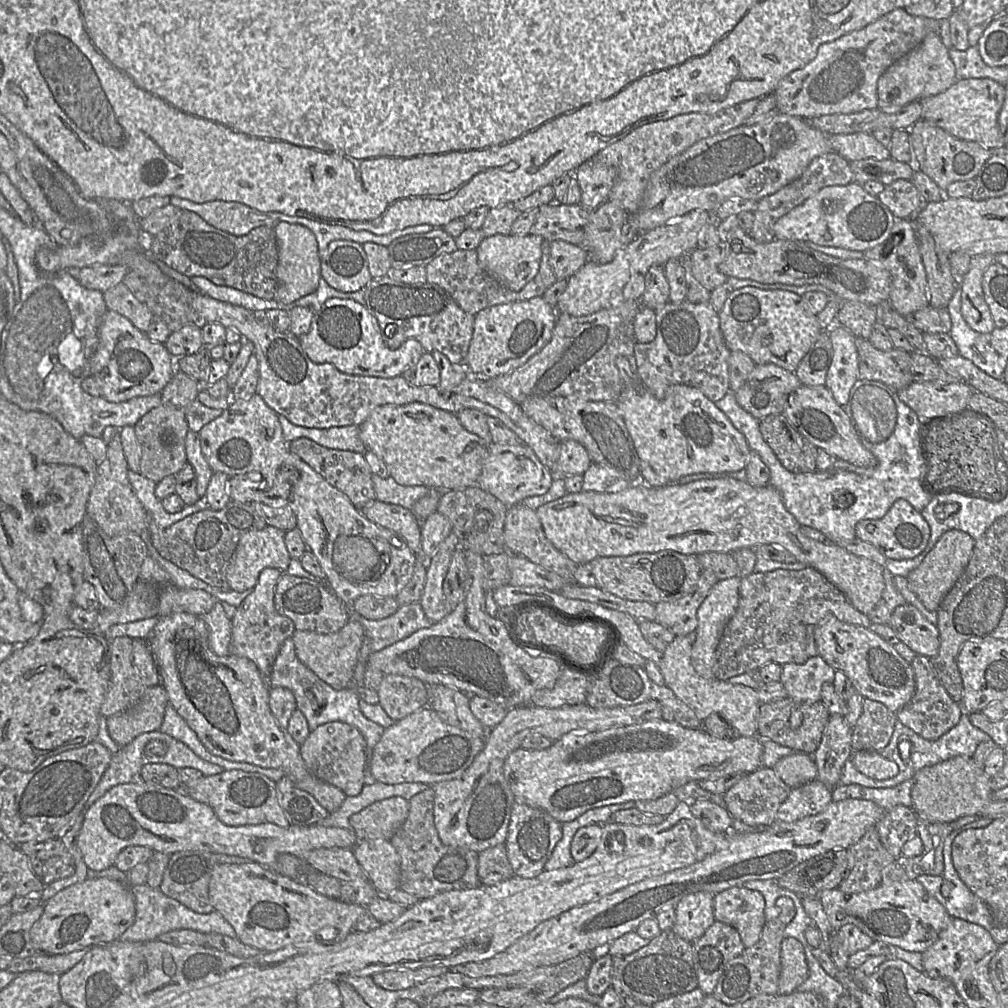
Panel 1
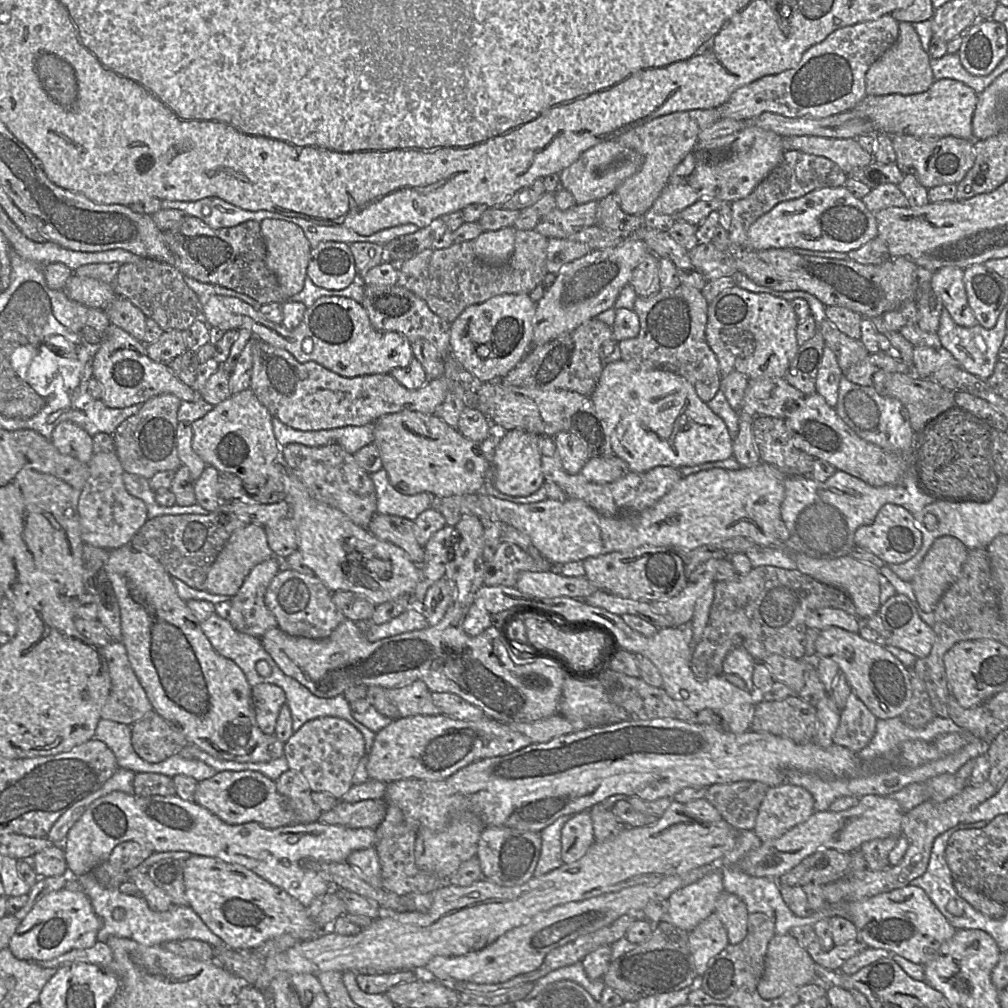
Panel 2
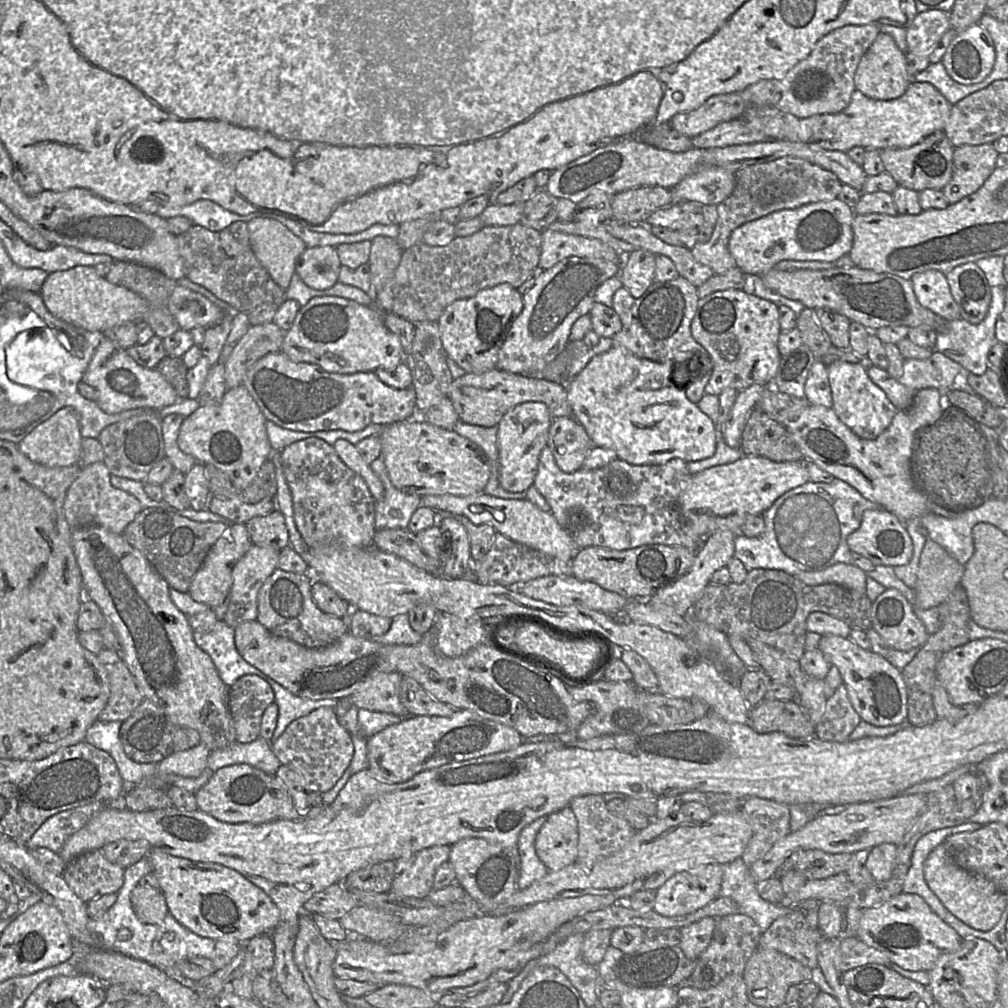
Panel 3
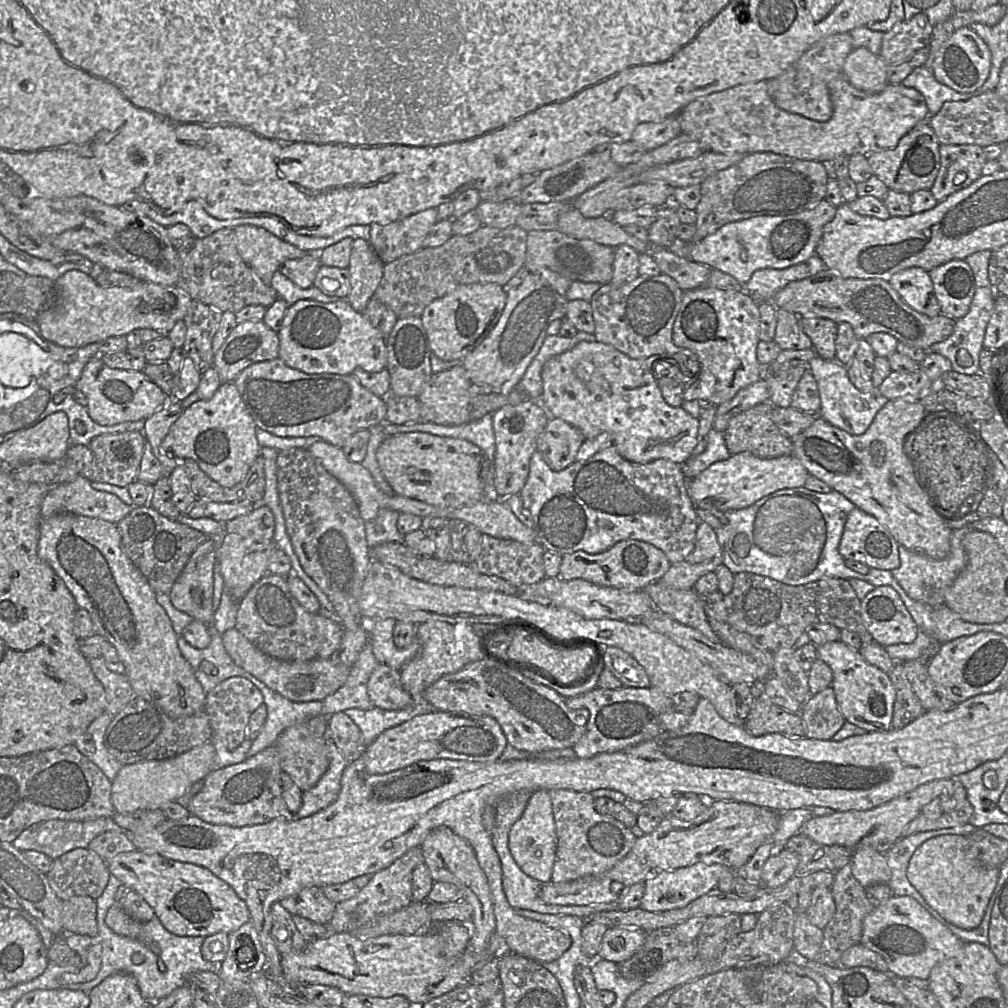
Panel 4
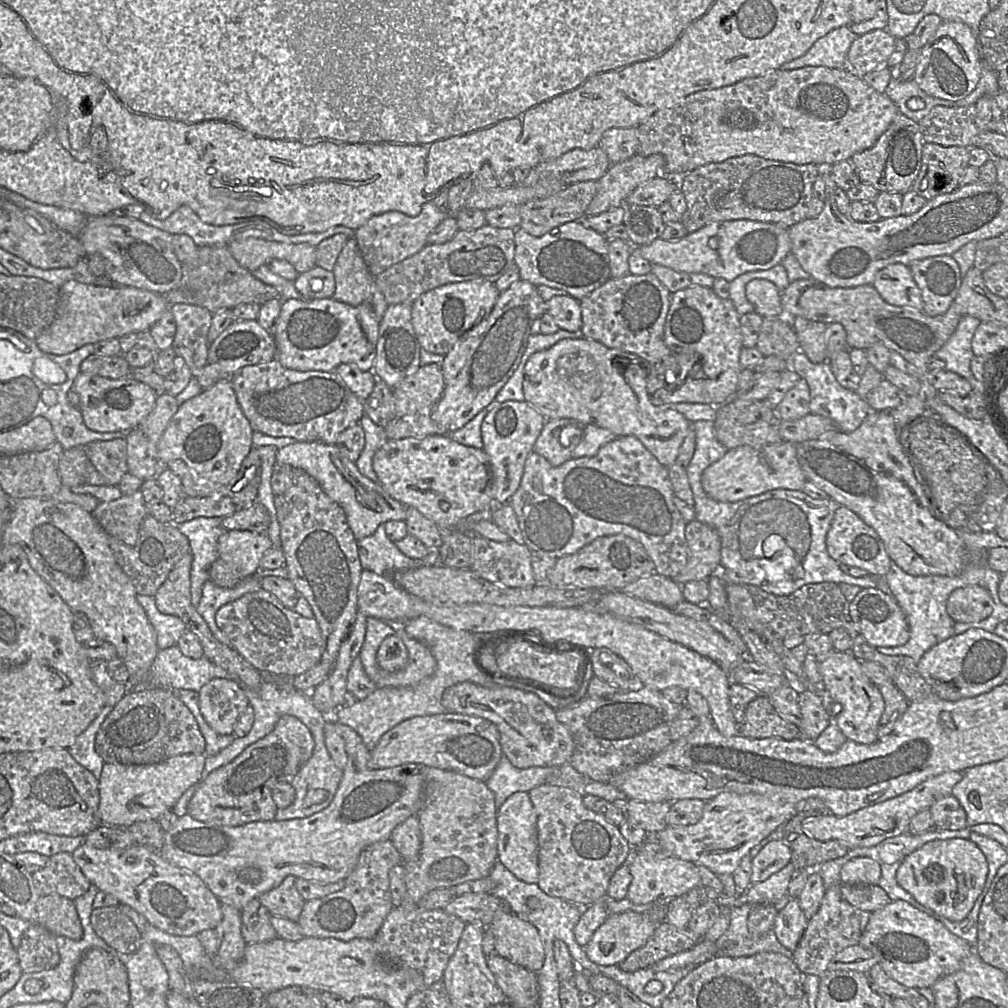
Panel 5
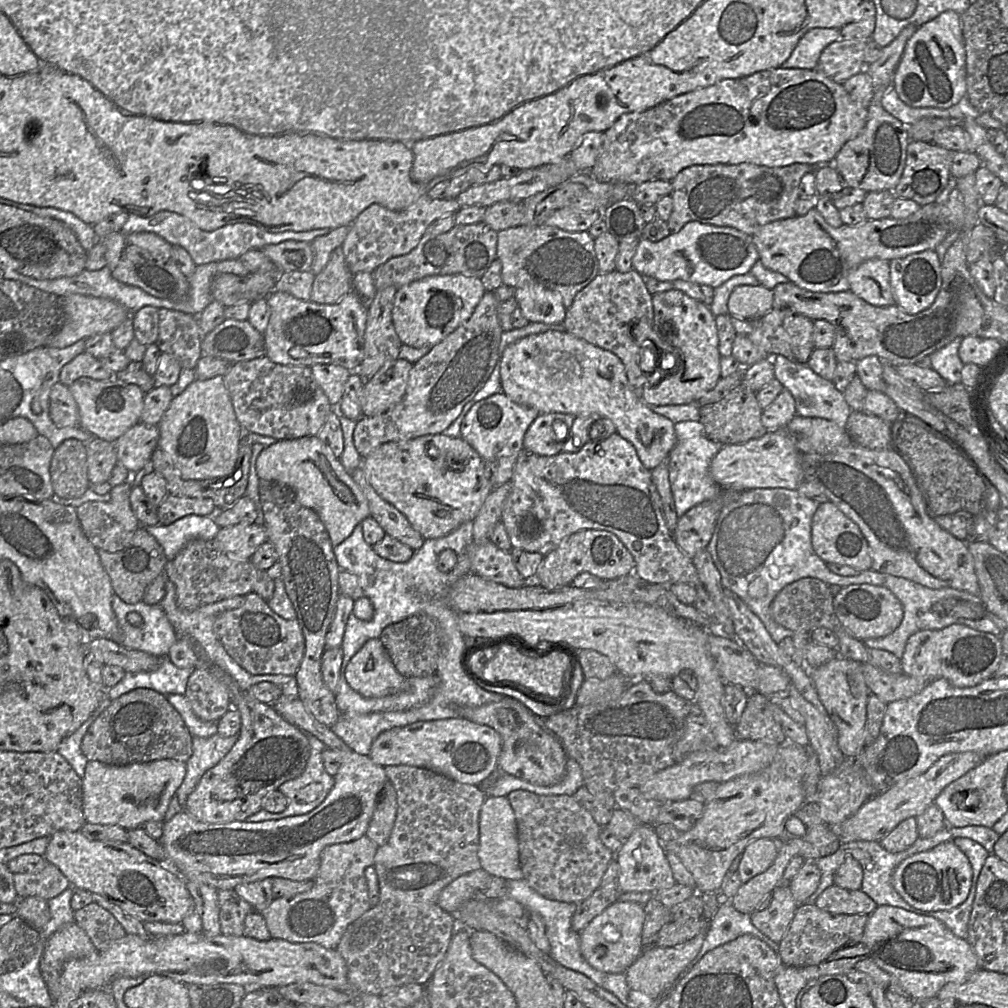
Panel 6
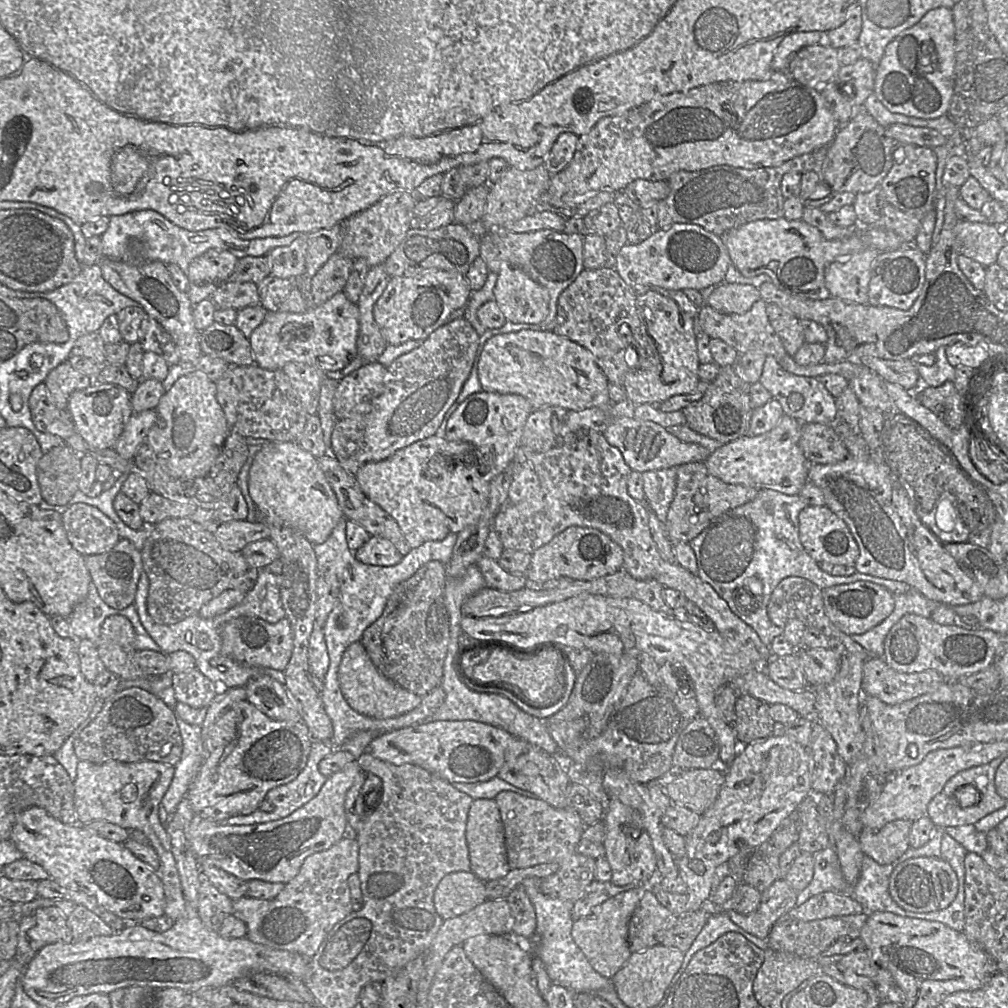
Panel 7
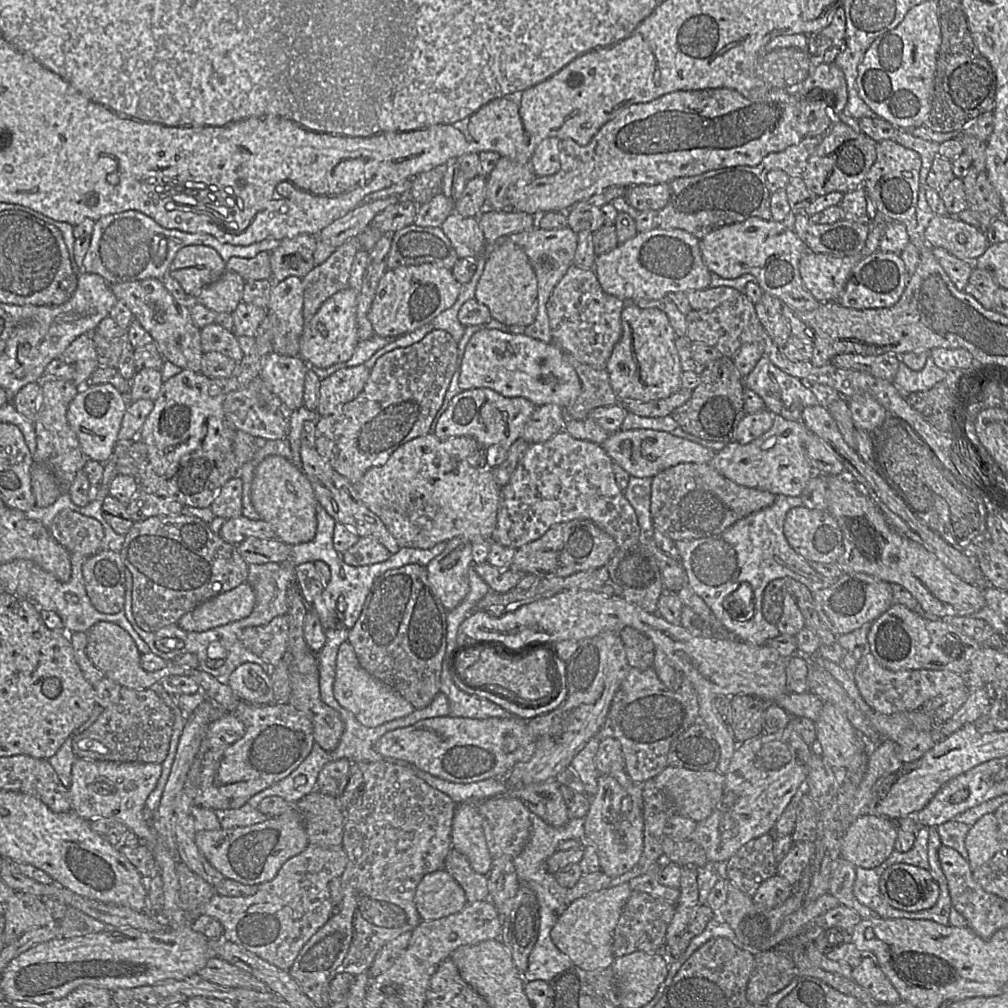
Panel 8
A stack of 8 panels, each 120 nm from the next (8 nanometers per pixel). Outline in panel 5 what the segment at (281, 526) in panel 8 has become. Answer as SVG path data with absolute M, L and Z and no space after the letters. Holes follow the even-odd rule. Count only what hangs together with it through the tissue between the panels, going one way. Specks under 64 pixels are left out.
M297 441L277 450L276 463L300 468L314 478L326 495L344 510L357 541L371 535L386 521L406 519L407 507L392 498L380 484L362 475L355 462L343 455L337 445Z

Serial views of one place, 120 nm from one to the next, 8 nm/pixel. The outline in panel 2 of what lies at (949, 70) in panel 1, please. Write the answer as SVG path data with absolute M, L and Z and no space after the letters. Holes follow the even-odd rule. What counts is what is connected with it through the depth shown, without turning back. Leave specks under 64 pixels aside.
M899 23L899 36L868 69L865 75L866 92L869 96L893 94L910 95L927 91L935 82L931 58L911 23Z

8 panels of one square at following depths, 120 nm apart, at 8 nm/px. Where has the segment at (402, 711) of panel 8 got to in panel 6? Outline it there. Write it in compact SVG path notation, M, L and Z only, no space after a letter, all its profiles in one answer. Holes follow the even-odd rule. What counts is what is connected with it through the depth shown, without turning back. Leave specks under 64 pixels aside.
M379 638L368 640L344 670L347 684L365 698L382 698L410 688L393 665Z

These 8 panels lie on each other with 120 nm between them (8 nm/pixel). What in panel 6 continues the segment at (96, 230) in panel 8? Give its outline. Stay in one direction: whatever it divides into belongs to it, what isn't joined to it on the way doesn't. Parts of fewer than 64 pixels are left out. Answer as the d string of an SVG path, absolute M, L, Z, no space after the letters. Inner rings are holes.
M159 211L149 217L129 214L127 221L120 231L126 234L137 232L155 233L169 244L184 248L190 254L196 265L204 265L211 262L239 259L242 254L250 250L259 250L267 245L278 244L288 240L306 241L310 243L317 237L327 234L330 230L331 229L315 229L273 233L262 230L254 224L238 222L225 225L213 231L204 231L185 216L171 211Z

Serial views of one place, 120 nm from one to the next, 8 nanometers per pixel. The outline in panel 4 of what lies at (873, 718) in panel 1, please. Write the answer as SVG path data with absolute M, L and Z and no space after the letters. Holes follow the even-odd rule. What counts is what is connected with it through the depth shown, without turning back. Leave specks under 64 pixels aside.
M832 687L810 695L803 704L800 715L805 737L830 740L845 723Z

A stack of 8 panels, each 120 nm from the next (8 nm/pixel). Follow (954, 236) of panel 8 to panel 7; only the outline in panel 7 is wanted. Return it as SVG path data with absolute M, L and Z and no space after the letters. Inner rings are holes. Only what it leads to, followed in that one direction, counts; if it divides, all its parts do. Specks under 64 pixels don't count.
M958 221L953 228L957 251L978 263L987 267L996 263L997 256L1002 247L1006 244L1003 238L1002 228L990 223Z

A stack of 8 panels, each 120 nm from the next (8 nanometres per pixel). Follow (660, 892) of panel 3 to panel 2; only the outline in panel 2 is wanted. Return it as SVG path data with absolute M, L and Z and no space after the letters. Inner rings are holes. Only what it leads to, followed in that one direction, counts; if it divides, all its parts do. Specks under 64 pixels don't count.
M718 867L697 882L674 891L667 899L669 907L664 920L691 932L714 913L716 901L723 891L723 875Z

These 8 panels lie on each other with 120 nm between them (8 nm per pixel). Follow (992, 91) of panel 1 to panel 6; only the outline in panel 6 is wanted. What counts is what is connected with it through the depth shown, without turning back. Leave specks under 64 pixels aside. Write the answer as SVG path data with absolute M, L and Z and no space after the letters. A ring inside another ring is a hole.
M772 68L743 78L725 79L712 86L678 95L645 111L630 112L621 115L609 129L603 132L602 152L588 173L599 182L623 182L636 186L650 180L672 181L683 169L695 165L751 163L760 166L782 167L795 163L806 163L809 165L833 163L843 145L855 138L862 131L867 115L867 107L854 101L844 89L842 83L832 80L815 69Z

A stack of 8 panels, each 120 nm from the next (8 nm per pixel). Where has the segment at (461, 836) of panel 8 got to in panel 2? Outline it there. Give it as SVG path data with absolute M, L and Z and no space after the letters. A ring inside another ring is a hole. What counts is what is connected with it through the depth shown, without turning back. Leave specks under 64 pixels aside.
M588 811L574 814L561 831L561 858L564 864L582 858L594 844L594 832Z

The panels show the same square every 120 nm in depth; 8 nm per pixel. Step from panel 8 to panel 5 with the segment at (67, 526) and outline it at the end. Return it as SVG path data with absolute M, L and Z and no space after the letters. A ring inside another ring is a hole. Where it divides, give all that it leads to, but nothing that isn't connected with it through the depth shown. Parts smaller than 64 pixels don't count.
M139 490L117 500L101 502L91 514L110 537L134 545L147 509Z

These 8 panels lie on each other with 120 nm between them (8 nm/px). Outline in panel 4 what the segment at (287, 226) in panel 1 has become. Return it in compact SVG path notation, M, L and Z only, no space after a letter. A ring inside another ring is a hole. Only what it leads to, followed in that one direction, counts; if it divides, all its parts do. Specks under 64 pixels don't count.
M253 225L232 227L238 253L245 263L271 285L273 274L289 259L302 258L306 251L280 239L268 230Z

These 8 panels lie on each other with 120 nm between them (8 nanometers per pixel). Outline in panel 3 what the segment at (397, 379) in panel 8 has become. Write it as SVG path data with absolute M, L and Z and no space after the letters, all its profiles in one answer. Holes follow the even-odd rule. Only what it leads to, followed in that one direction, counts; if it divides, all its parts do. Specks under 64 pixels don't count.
M569 257L549 269L539 270L534 276L533 286L522 295L523 309L509 327L507 336L498 352L495 369L537 378L537 374L544 366L565 349L575 321L588 315L591 311L596 303L595 294L599 286L607 279L617 276L619 271L620 263L618 261L606 261L593 257Z

